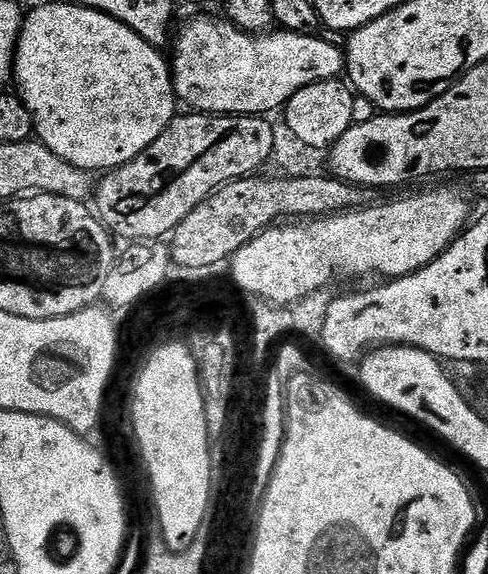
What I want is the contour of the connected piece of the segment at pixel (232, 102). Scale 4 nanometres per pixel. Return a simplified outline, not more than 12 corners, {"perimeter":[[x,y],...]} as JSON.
{"perimeter":[[227,19],[179,26],[189,110],[272,115],[345,72],[343,48]]}

